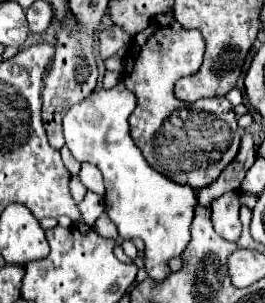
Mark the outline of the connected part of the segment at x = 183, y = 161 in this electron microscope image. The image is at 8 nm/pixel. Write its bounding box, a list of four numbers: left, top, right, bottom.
[124,16,238,190]

